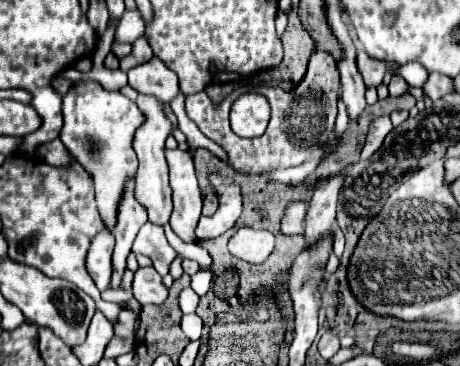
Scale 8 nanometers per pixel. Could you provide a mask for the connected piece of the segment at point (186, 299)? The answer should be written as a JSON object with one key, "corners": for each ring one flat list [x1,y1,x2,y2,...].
{"corners":[[186,287,186,289,180,293,180,309,182,309,182,311,196,311,198,301,200,301,200,297,194,293,192,287]]}

